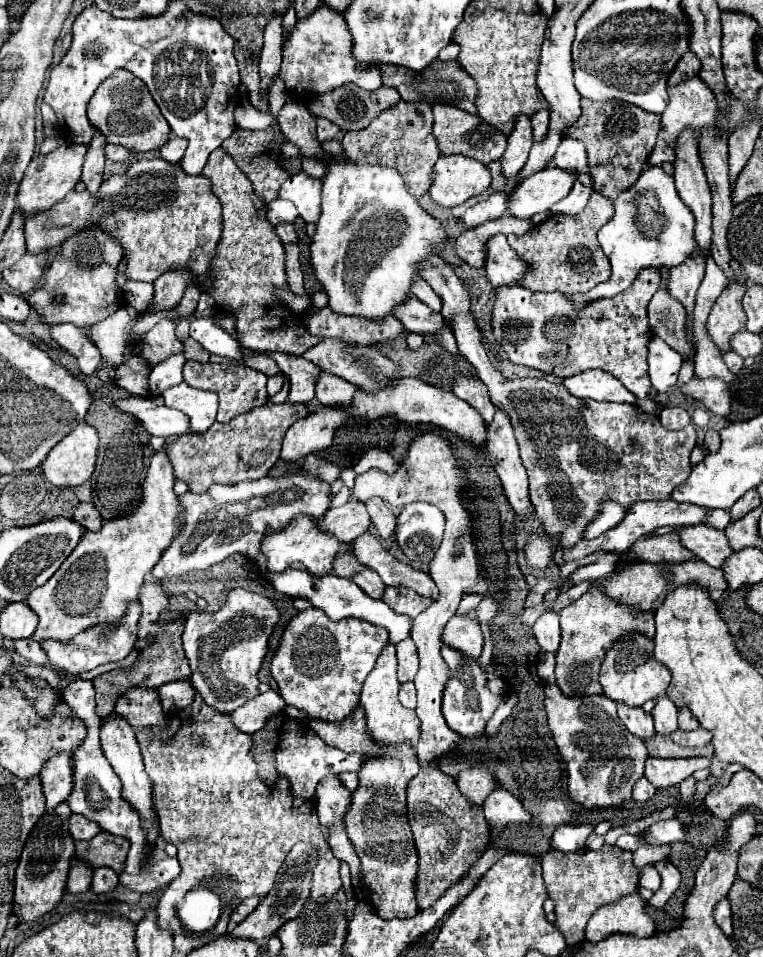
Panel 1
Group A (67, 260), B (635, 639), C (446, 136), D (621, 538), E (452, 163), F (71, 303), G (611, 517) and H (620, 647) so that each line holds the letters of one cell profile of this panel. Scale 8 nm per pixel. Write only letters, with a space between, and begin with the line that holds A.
A F
B H
C
D
E
G

